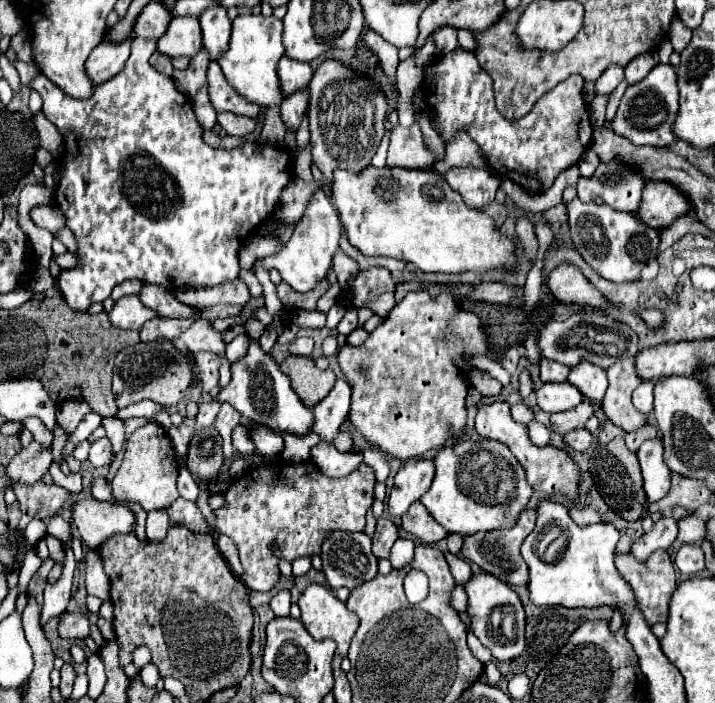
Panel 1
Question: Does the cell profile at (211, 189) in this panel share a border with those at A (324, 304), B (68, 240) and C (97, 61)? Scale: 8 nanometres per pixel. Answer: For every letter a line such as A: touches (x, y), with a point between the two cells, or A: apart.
A: apart
B: touches (75, 237)
C: touches (121, 68)

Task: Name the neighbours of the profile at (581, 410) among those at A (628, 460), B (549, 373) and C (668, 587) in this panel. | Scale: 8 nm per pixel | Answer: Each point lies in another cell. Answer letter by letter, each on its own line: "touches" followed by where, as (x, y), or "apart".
A: apart
B: apart
C: apart

